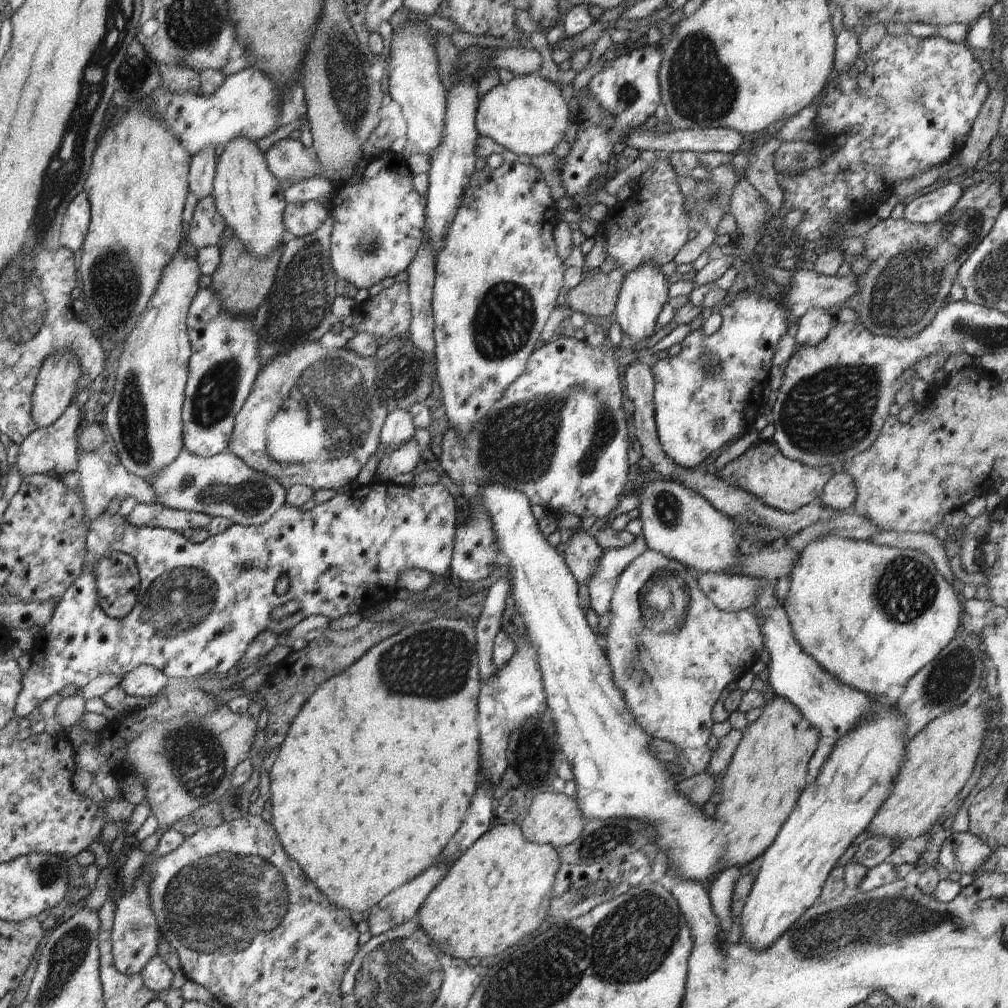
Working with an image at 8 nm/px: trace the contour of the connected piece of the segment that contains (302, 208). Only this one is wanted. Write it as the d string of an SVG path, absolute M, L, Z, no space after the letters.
M308 201L305 204L287 204L284 214L284 226L293 237L304 237L313 234L327 220L329 211L319 201Z

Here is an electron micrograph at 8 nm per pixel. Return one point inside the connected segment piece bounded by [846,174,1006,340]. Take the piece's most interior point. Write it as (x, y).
(914, 267)

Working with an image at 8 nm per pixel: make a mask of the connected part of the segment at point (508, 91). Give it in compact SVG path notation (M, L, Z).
M539 73L516 75L506 84L498 84L482 96L475 117L475 130L479 136L492 138L505 150L518 156L546 156L554 146L564 140L572 121L566 95L555 84Z

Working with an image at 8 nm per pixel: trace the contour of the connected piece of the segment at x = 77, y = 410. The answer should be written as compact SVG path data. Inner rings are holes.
M76 403L69 405L55 424L48 426L48 428L37 429L20 444L15 466L22 478L47 474L47 472L56 472L61 478L68 472L77 472L80 456L77 431L81 427L80 415L82 413L82 408Z

